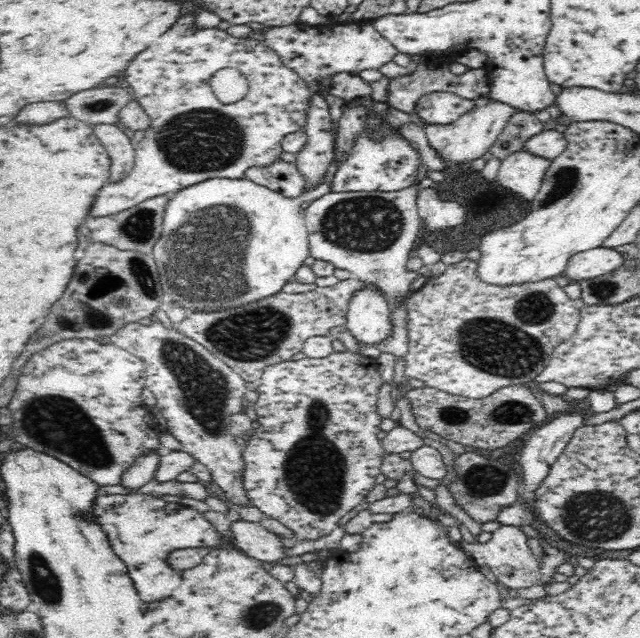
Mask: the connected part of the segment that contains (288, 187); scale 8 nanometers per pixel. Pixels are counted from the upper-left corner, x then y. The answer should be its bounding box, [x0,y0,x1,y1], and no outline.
[245,152,307,198]

